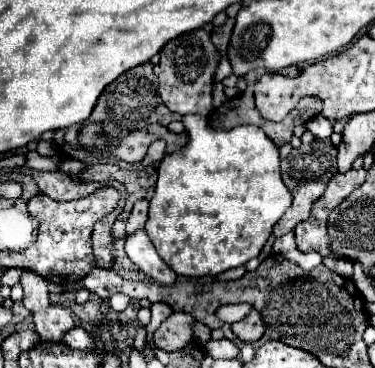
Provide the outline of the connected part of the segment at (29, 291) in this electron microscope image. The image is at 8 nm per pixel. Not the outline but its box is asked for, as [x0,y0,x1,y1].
[20,270,76,342]

